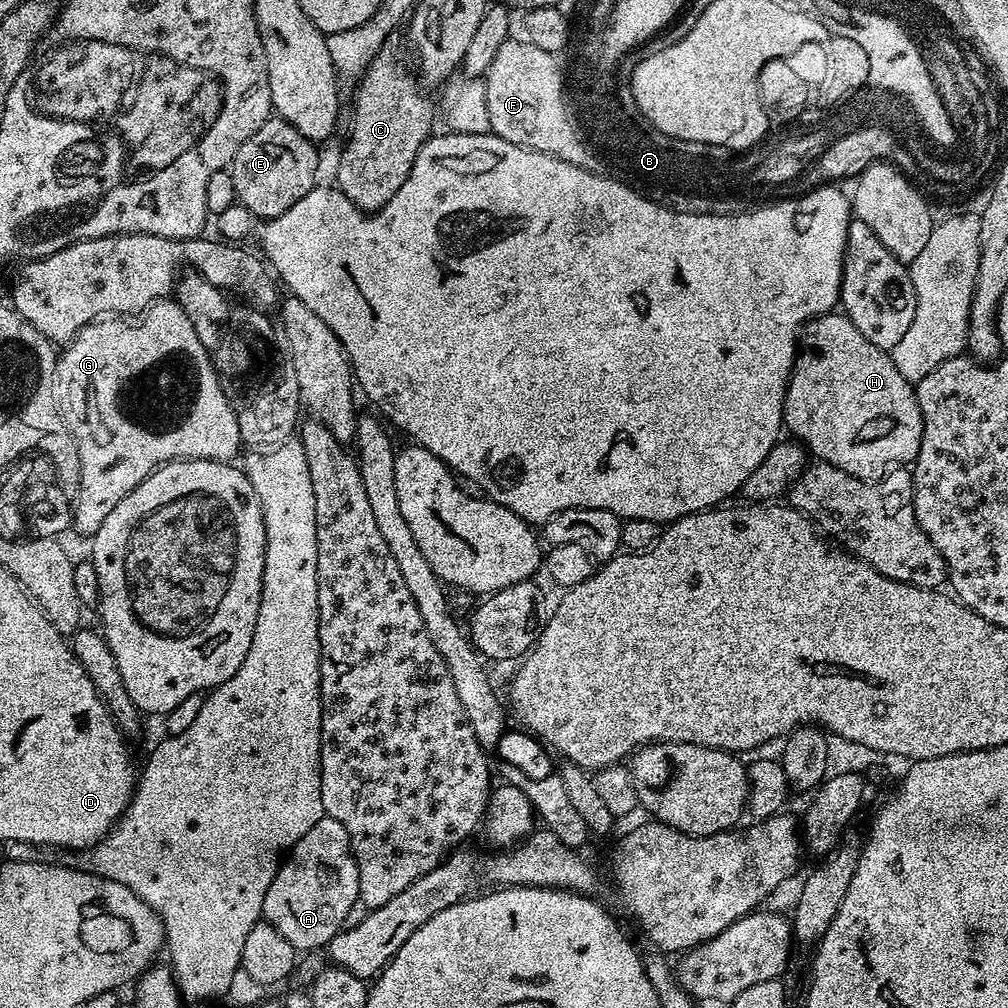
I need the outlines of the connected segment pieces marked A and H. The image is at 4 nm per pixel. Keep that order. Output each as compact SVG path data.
M325 814L321 820L314 822L314 826L310 826L310 830L306 830L306 834L302 834L299 842L284 857L280 869L274 874L274 882L270 882L270 890L266 890L263 919L296 949L323 949L345 927L344 919L351 914L352 907L357 907L359 899L358 866L346 826Z
M833 310L825 312L822 316L813 316L811 320L803 325L802 331L798 336L796 361L792 364L792 373L788 375L788 389L784 391L784 428L787 431L792 431L793 434L791 433L791 435L811 455L813 452L816 455L813 457L817 461L834 466L859 480L879 480L880 477L885 476L893 468L908 466L915 461L918 450L922 446L923 425L922 410L918 406L918 398L916 397L913 381L902 378L902 374L898 374L898 366L894 366L891 355L885 349L874 346L874 342L870 342L870 338L866 338L866 334L862 334L862 330L858 330L858 326L854 326L854 322L850 322L848 316Z

